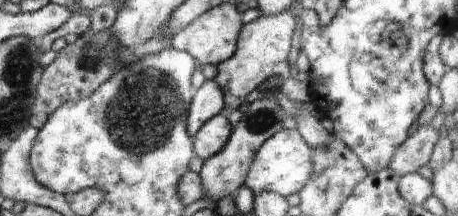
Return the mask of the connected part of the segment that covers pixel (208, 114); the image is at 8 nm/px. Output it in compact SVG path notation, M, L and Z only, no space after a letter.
M207 80L198 91L194 91L191 106L187 119L187 132L190 137L197 134L197 131L215 115L224 112L224 96L220 87L212 80Z

